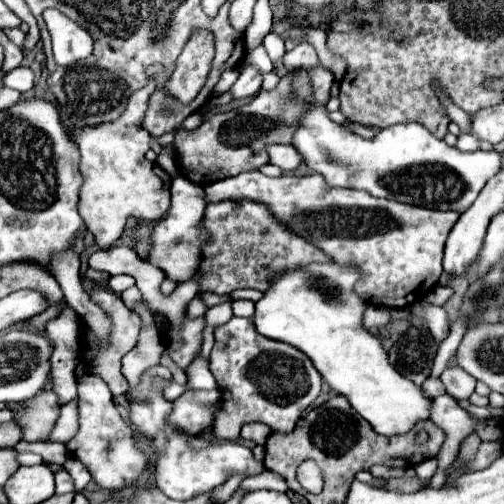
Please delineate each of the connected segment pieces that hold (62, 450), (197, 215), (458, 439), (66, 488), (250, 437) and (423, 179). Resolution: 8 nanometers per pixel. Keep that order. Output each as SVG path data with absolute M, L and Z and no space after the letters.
M20 441L16 445L16 451L18 453L24 453L24 451L38 453L38 455L42 455L44 463L56 463L56 465L64 465L66 459L68 459L68 449L62 443L56 443L56 441L44 441L44 443Z
M180 175L172 181L170 195L172 195L170 209L158 221L158 225L154 227L154 233L152 233L154 249L150 255L150 263L160 267L168 279L172 279L176 283L184 283L196 273L198 263L200 263L200 245L208 239L208 233L204 229L200 229L204 209L208 203L204 199L204 189L200 185L186 181L186 177L180 177Z
M444 393L432 401L430 419L446 431L446 443L442 445L442 451L438 453L438 459L440 459L438 471L430 483L430 487L438 487L438 485L446 483L446 467L456 459L458 447L472 433L474 423L470 419L470 415L458 405L458 401L454 397L450 397L448 393Z
M60 469L56 471L56 493L70 493L74 491L74 485L72 485L72 479L70 475L66 473L66 469Z
M246 423L242 425L242 431L240 431L240 437L246 439L246 441L252 441L252 443L258 443L258 445L264 445L266 443L266 437L272 433L272 429L264 423Z
M312 107L306 113L302 125L294 133L292 145L304 155L306 165L334 187L364 189L374 197L456 213L464 213L486 181L502 169L502 153L458 151L436 139L418 123L392 125L378 131L374 139L364 139L330 121L324 107Z

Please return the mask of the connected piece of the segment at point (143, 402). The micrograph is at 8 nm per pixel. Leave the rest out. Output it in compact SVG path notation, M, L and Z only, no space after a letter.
M150 373L142 375L138 397L134 403L130 403L130 421L132 425L152 439L156 451L158 451L158 463L156 463L156 485L158 489L168 495L174 501L188 501L198 495L204 495L212 491L214 487L222 485L234 475L246 475L254 477L264 471L264 465L254 459L252 449L244 445L236 445L232 441L204 441L200 437L186 437L184 433L178 433L176 429L170 429L164 419L170 413L170 401L166 401L148 381Z

